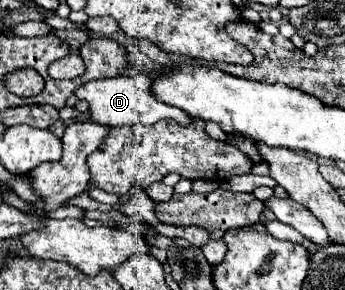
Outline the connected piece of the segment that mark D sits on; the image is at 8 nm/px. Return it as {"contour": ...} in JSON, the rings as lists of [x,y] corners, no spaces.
{"contour":[[[144,73],[138,75],[120,75],[100,81],[88,81],[82,87],[74,91],[78,99],[88,101],[90,105],[90,119],[100,125],[108,127],[120,127],[120,125],[154,125],[162,119],[174,119],[178,123],[192,123],[190,115],[186,115],[182,109],[170,107],[158,99],[154,99],[150,91],[150,79]]]}

